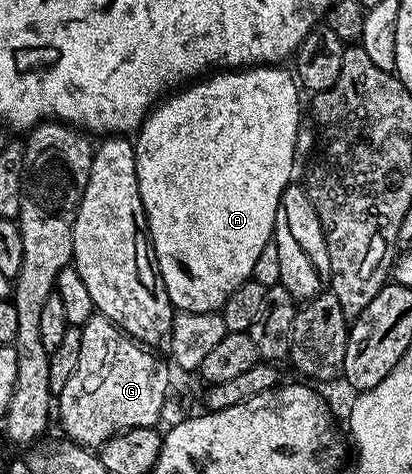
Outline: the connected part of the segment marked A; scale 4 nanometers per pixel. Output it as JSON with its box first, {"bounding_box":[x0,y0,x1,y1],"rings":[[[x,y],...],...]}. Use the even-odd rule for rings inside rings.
{"bounding_box":[133,65,303,312],"rings":[[[280,65],[251,66],[239,70],[213,72],[176,92],[170,93],[160,104],[149,111],[148,118],[136,131],[133,151],[135,152],[135,172],[139,184],[139,196],[143,200],[145,219],[149,225],[149,239],[153,241],[153,254],[157,257],[157,267],[163,276],[167,296],[178,311],[211,312],[220,311],[221,305],[229,299],[231,292],[253,277],[255,260],[259,260],[263,248],[273,237],[273,225],[283,192],[290,186],[293,174],[293,158],[298,157],[297,134],[303,128],[301,122],[301,94],[299,83],[292,73]]]}

